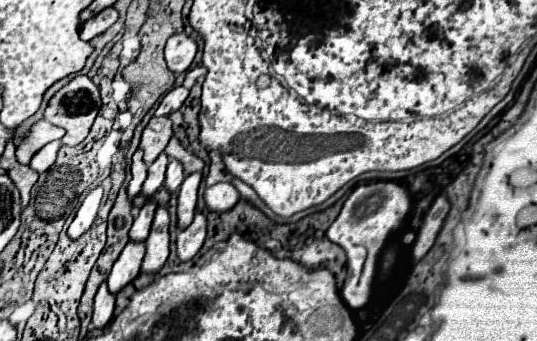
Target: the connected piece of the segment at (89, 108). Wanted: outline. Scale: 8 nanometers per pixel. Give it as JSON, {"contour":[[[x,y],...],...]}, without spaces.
{"contour":[[[77,75],[51,97],[43,115],[49,123],[65,129],[61,143],[75,147],[87,137],[99,107],[99,87],[87,75]]]}

